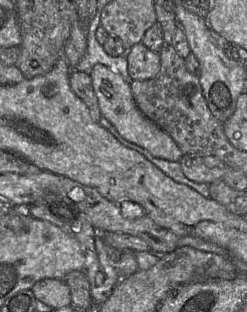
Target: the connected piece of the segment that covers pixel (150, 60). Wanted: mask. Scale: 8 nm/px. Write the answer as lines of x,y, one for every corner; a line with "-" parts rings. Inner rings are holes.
142,42
131,46
125,53
131,80
154,78
160,70
159,52
148,49

